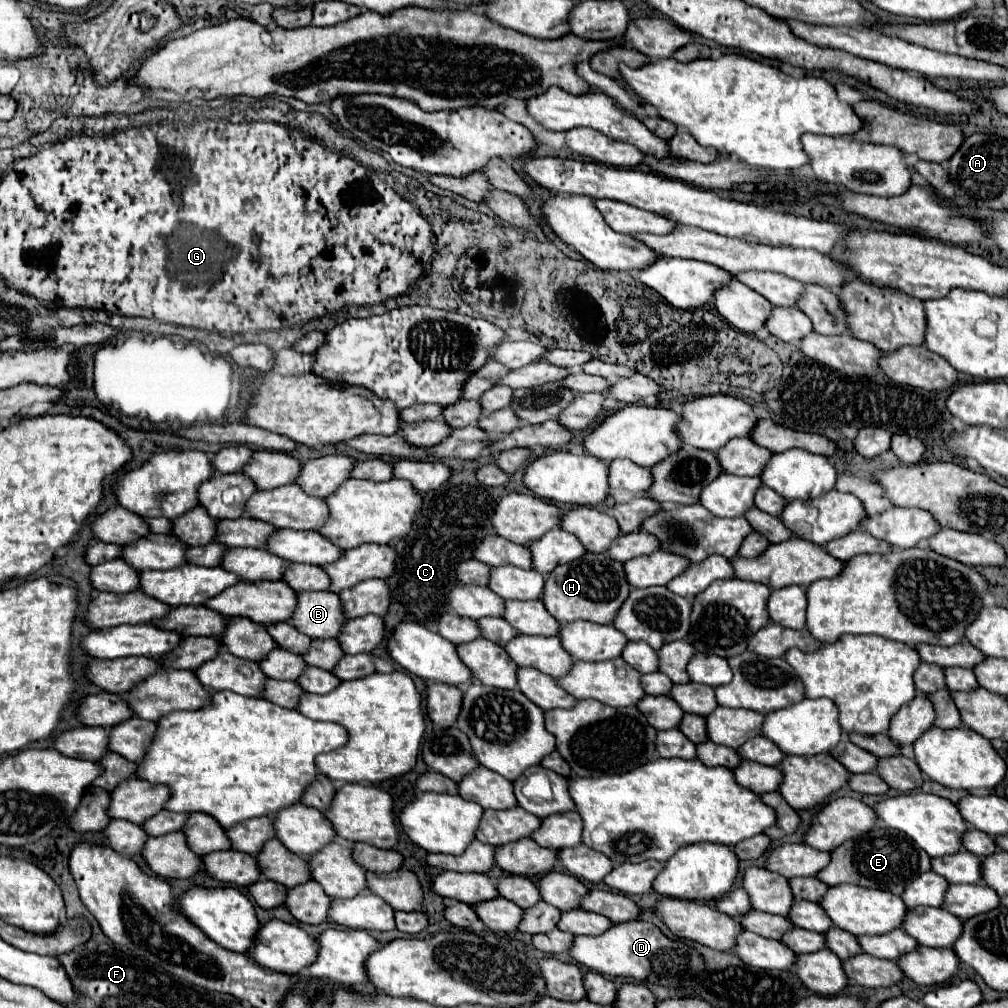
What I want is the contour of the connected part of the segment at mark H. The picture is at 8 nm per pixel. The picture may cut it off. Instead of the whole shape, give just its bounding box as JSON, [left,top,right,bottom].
[542,552,632,624]

